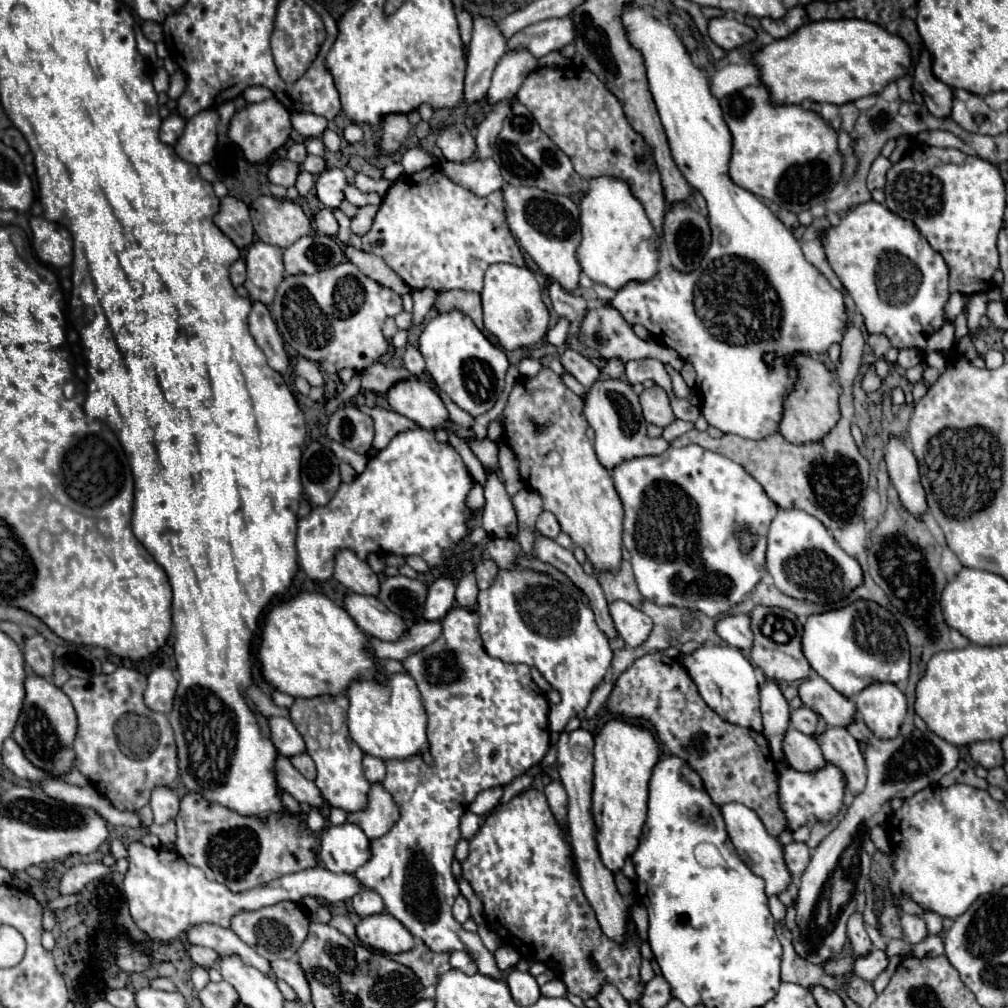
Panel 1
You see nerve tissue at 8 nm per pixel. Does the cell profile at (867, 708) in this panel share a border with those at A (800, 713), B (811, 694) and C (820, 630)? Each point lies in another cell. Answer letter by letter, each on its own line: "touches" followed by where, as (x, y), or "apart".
A: apart
B: touches (855, 706)
C: touches (876, 681)

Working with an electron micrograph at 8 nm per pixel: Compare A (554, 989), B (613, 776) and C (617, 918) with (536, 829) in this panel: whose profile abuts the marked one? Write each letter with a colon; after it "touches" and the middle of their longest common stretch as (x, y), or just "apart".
A: touches (563, 982)
B: apart
C: touches (597, 920)

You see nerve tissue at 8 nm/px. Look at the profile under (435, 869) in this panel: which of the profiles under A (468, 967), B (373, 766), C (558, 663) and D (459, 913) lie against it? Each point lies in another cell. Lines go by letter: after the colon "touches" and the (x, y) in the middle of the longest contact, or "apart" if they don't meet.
A: touches (469, 955)
B: touches (385, 771)
C: touches (485, 648)
D: touches (451, 911)

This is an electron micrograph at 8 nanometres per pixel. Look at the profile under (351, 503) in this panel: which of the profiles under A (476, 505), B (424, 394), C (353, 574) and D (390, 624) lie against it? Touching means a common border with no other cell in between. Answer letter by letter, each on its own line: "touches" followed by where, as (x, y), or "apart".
A: touches (465, 500)
B: touches (425, 428)
C: touches (349, 549)
D: apart

